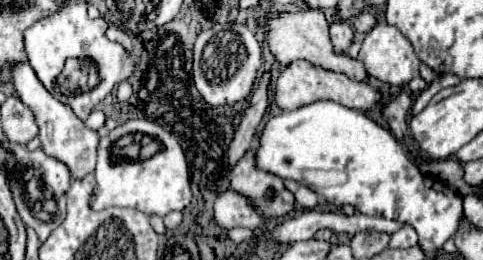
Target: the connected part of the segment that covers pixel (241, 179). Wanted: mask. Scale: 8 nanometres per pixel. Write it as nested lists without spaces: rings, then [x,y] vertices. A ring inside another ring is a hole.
[[[252,146],[232,168],[232,190],[248,196],[264,218],[280,218],[294,210],[294,194],[282,184],[282,178],[256,166],[256,146]]]

